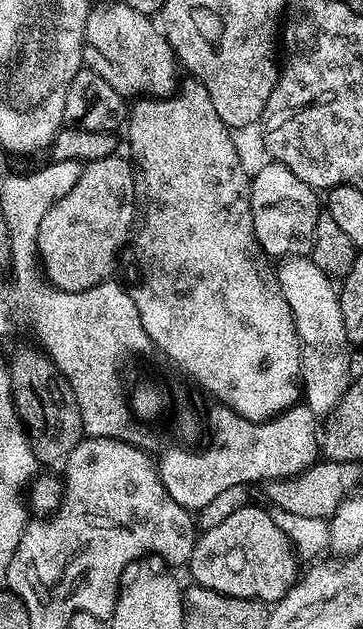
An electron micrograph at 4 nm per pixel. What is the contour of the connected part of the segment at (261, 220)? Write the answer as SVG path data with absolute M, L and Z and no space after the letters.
M268 163L258 173L254 172L249 187L249 198L251 199L251 215L253 216L253 230L257 236L258 243L265 256L270 259L292 259L295 257L309 257L313 252L313 236L317 226L317 214L319 212L319 197L314 189L299 175L295 175L287 167L276 163Z

